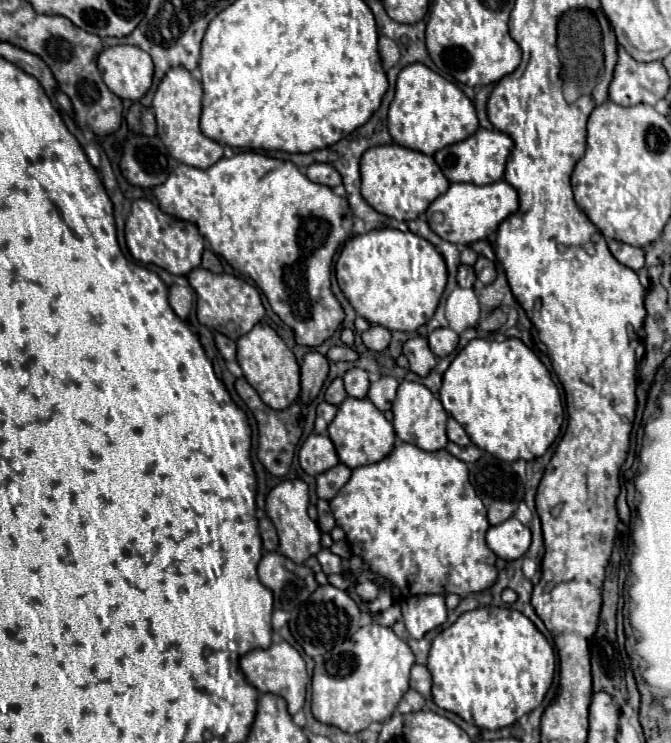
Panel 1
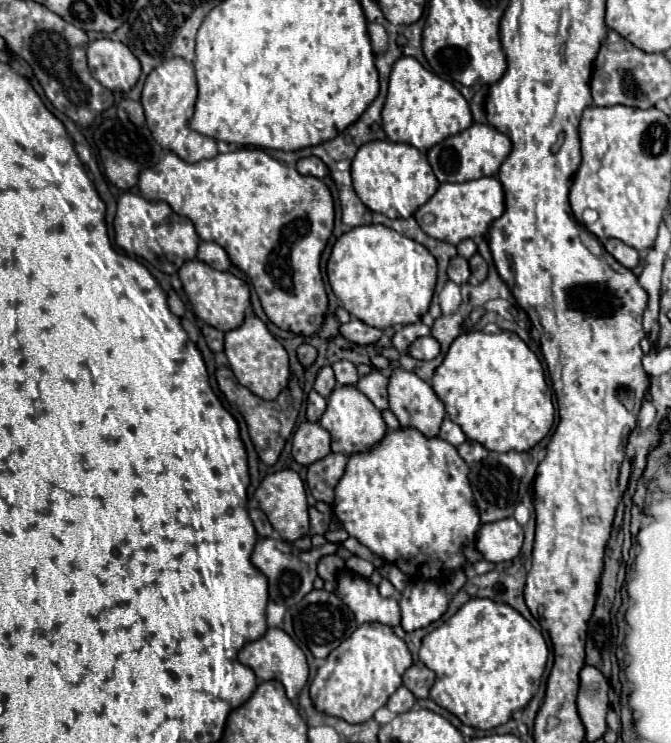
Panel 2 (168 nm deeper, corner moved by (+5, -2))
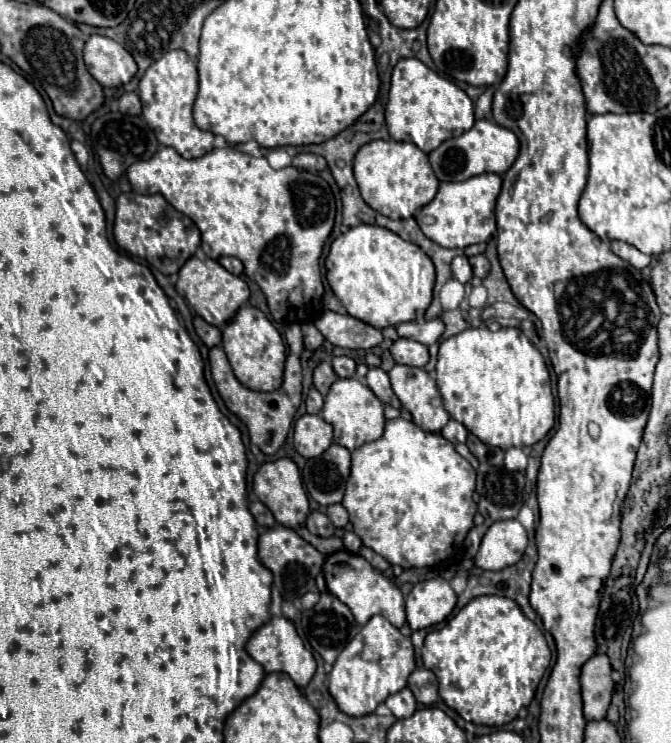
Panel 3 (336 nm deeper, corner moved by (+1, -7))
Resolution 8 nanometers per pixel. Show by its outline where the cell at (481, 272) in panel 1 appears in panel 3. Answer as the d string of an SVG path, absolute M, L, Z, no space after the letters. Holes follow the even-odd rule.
M477 254L477 256L471 256L469 258L469 262L471 262L471 266L473 266L473 272L475 272L475 276L479 276L479 278L485 278L487 274L489 274L489 260L483 256L483 254Z

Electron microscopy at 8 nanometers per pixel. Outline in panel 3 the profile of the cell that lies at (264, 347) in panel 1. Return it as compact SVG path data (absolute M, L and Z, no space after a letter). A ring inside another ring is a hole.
M243 306L235 318L223 328L223 350L229 358L233 374L237 380L255 392L275 392L283 384L285 366L285 342L277 328L267 320L267 316L253 306Z

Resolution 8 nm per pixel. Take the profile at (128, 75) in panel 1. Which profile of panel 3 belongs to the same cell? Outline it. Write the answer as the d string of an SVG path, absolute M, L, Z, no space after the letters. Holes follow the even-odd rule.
M97 34L85 42L85 64L89 74L101 86L109 88L129 84L137 74L137 66L131 54L115 40Z

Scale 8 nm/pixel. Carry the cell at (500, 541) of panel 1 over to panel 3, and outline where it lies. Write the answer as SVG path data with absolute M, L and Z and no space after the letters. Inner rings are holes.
M517 520L495 522L483 536L475 566L481 570L503 570L521 560L527 546L527 532Z

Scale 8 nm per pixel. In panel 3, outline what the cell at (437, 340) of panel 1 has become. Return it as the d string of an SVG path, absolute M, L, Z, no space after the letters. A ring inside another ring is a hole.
M395 340L391 346L391 354L397 364L423 368L429 362L429 348L415 340Z

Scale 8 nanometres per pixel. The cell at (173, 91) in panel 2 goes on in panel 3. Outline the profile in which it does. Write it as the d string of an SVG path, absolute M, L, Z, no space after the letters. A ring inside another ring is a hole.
M171 50L153 62L139 82L139 98L143 102L143 118L163 146L175 148L183 158L201 158L213 150L215 136L203 132L193 122L193 104L199 90L199 76L193 60L185 50Z

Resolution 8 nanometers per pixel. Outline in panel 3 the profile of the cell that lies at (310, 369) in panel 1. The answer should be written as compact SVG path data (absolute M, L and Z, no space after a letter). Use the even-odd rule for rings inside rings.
M303 324L301 330L303 330L303 346L305 346L305 350L317 350L325 342L323 334L319 334L319 330L313 324Z

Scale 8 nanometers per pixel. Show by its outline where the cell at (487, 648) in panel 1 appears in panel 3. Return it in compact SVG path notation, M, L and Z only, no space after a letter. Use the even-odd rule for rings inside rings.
M479 596L473 598L467 606L463 606L459 614L453 616L443 628L427 634L421 658L423 666L435 672L435 676L439 678L441 700L465 722L483 726L503 726L517 718L519 710L529 706L529 702L533 700L535 690L545 670L549 668L551 650L541 630L529 618L523 618L523 612L511 598Z

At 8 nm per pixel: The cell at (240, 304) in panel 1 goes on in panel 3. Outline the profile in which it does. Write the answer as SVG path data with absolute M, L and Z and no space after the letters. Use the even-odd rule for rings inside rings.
M197 256L189 258L183 268L179 270L179 280L177 280L177 292L189 302L189 306L209 324L223 328L241 306L247 304L249 300L249 286L245 280L239 276L227 272L217 260L199 260Z

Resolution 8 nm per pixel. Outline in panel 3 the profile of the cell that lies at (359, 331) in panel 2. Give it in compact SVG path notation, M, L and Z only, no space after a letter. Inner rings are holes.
M325 310L325 314L315 322L319 332L335 346L353 348L353 350L367 350L379 346L383 342L381 330L349 316Z

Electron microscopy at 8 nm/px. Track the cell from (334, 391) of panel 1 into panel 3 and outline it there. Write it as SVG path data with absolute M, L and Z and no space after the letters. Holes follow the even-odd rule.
M321 362L313 372L313 384L323 396L329 392L329 388L335 380L337 380L337 374L329 362Z

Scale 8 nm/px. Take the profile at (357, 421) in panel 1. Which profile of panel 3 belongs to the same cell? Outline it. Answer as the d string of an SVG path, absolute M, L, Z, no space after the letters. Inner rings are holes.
M339 378L335 386L331 386L329 394L325 396L325 406L321 416L325 422L333 426L335 442L345 446L349 452L383 436L383 426L385 426L383 404L379 402L379 398L375 398L369 386L361 384L355 378Z

